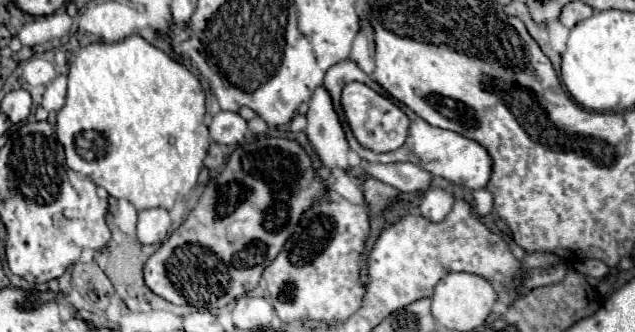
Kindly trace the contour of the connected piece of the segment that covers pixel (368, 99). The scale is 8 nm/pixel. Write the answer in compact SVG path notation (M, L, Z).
M351 82L343 88L341 106L345 110L345 118L351 126L357 142L363 148L369 148L373 152L393 152L403 146L403 142L407 138L407 130L409 130L409 118L389 98L381 96L379 92L371 90L369 86L365 86L361 82Z

